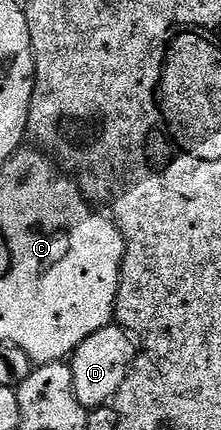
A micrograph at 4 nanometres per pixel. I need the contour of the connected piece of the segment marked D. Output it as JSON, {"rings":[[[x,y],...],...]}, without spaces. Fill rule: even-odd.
{"rings":[[[111,323],[108,327],[96,331],[96,335],[88,335],[88,339],[84,339],[84,343],[74,349],[68,361],[76,399],[80,399],[80,403],[88,411],[111,404],[130,373],[135,356],[135,338],[117,323]]]}

